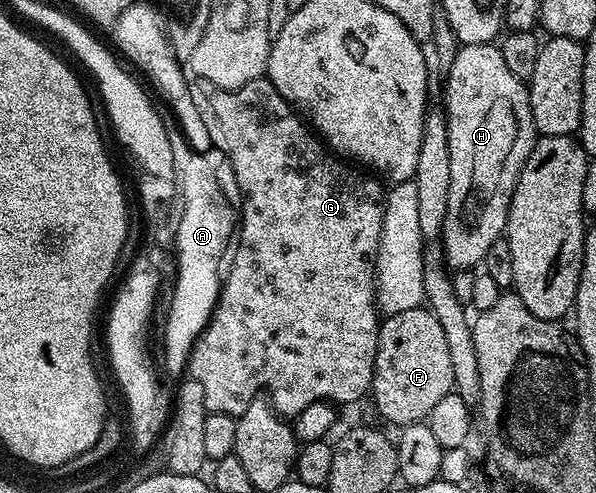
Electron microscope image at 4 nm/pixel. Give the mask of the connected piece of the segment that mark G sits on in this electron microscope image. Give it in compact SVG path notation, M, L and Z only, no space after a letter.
M267 76L246 83L241 89L223 89L210 83L210 79L197 77L189 80L189 89L191 98L198 107L198 114L202 115L202 120L210 131L212 149L224 153L227 168L232 168L232 173L236 176L236 185L248 200L248 210L245 213L241 212L238 217L238 240L231 254L232 266L229 269L227 266L223 274L216 308L212 311L208 326L201 331L196 344L192 346L192 354L188 356L186 369L191 380L202 383L209 413L225 413L235 418L261 396L260 389L268 389L267 396L272 408L285 419L294 419L299 413L306 411L310 403L337 399L336 397L342 396L343 393L348 399L356 399L356 385L364 385L364 369L348 369L348 233L376 233L379 237L382 235L385 186L375 176L345 163L339 156L329 152L323 140L305 124L301 114L289 105L288 100L276 90L274 83L268 80Z

